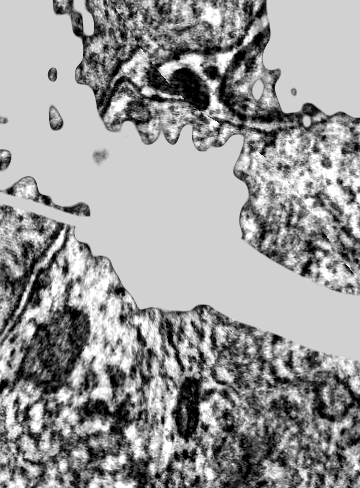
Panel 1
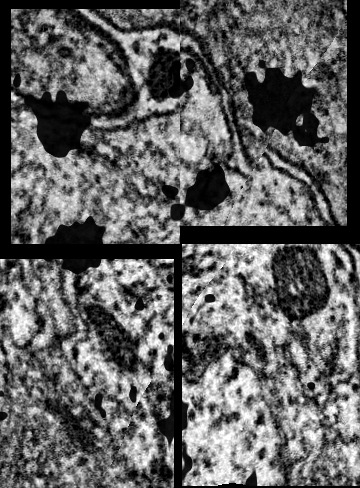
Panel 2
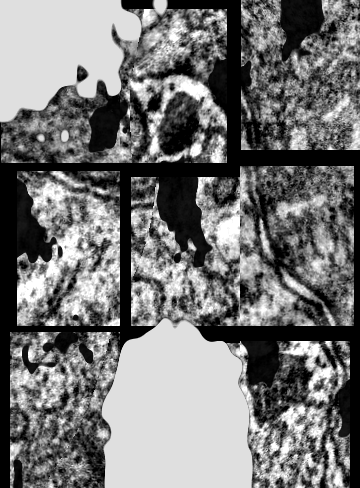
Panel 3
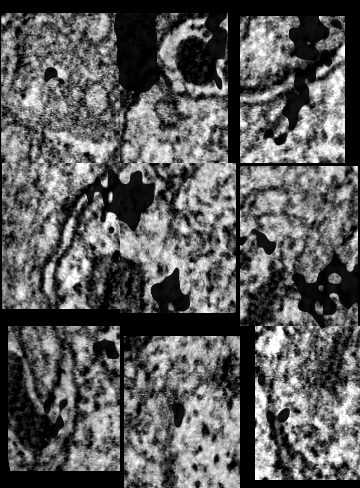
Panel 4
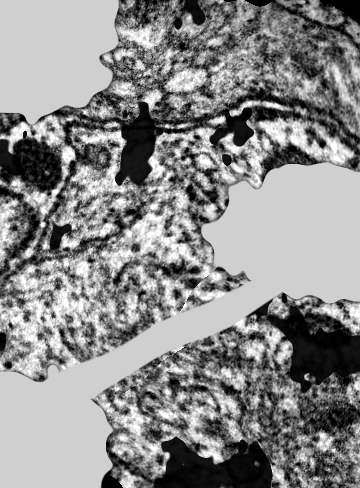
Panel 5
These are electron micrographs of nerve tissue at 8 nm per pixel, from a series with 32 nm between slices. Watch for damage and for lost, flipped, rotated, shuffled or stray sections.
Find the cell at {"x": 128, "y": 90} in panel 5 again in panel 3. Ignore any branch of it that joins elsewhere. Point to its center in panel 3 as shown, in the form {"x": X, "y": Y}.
{"x": 299, "y": 143}

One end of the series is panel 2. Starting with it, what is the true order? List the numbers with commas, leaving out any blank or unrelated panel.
2, 4, 3, 1, 5

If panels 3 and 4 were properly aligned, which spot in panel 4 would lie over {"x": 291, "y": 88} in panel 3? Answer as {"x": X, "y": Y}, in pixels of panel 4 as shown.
{"x": 107, "y": 50}

